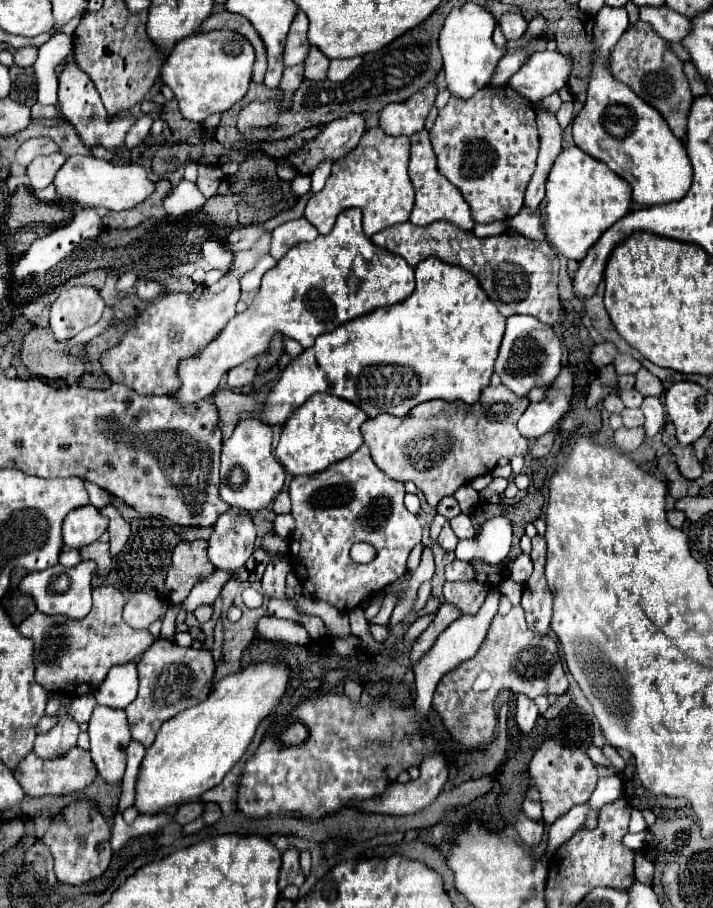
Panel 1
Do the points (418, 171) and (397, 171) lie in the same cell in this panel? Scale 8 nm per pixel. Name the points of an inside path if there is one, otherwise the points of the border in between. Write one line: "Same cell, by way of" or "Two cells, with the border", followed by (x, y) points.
Two cells, with the border (409, 221), (411, 211), (414, 207), (415, 198), (414, 187), (411, 183), (411, 178), (408, 174), (408, 166), (410, 161), (410, 138)

